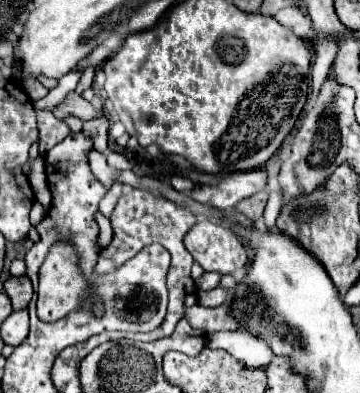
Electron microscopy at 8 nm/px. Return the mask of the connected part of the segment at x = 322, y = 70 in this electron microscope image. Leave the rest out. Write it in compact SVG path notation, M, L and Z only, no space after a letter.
M327 38L325 46L317 44L317 48L319 48L319 52L315 52L315 64L313 64L313 70L311 70L313 92L319 92L319 88L323 86L323 82L327 78L327 72L329 72L329 66L333 62L333 56L337 52L337 44Z

